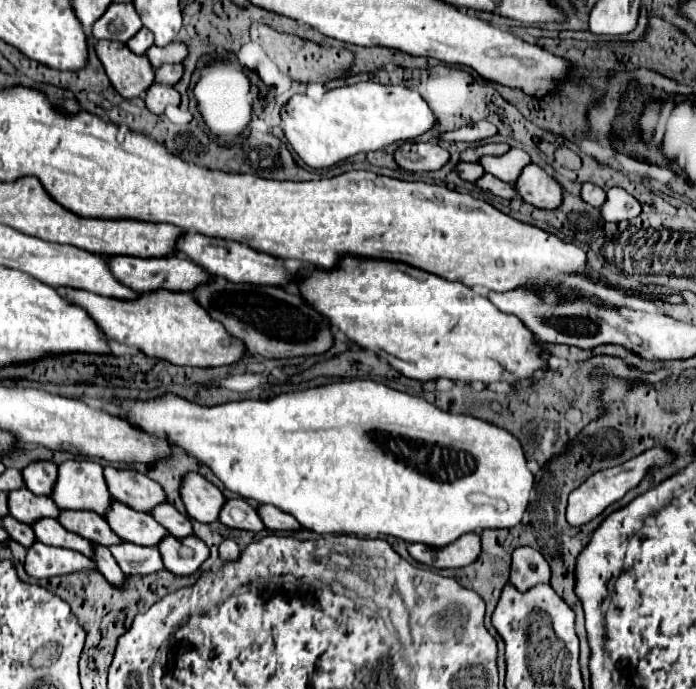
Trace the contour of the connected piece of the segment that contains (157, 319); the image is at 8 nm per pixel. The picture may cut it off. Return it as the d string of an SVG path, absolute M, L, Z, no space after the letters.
M71 287L63 293L67 293L69 301L85 309L109 339L137 347L149 357L189 367L221 367L239 361L245 353L243 343L227 335L227 331L217 321L211 321L211 317L207 317L207 311L199 307L191 293L157 289L151 293L141 293L141 297L135 299L103 297Z

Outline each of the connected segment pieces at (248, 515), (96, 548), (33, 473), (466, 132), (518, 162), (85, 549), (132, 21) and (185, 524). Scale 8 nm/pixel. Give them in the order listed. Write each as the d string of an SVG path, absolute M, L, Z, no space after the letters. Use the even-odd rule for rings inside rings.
M227 499L219 511L219 521L233 529L247 529L247 531L263 529L263 521L245 499Z
M95 543L93 545L93 557L91 557L91 561L97 565L97 569L105 575L107 581L113 581L113 585L121 585L123 583L123 571L115 563L115 559L109 553L107 547Z
M33 461L23 471L25 487L35 495L49 495L57 477L57 465L53 461Z
M477 121L473 125L467 125L467 127L461 127L461 129L455 129L455 131L445 131L445 133L441 133L439 139L443 139L443 141L467 141L467 143L475 143L475 141L487 139L487 137L491 137L495 133L497 133L495 125L491 125L487 121Z
M511 149L507 151L505 155L499 155L499 157L481 157L479 159L479 165L483 165L485 173L491 173L495 175L497 179L501 181L507 181L507 183L513 183L515 177L519 177L521 169L529 163L529 155L521 149Z
M43 517L41 521L31 523L31 529L35 533L35 539L45 543L45 545L53 545L53 547L69 547L75 549L87 557L91 557L91 541L83 539L77 533L71 533L67 529L63 529L59 525L57 519L51 517Z
M111 3L103 17L93 25L95 39L125 43L143 27L133 3Z
M163 501L161 505L155 505L155 507L151 509L151 515L153 515L153 519L155 519L159 525L163 525L169 533L173 533L173 535L179 537L179 539L193 533L191 523L189 523L189 517L183 515L183 513L179 513L179 511L177 511L173 505L169 505L167 501Z

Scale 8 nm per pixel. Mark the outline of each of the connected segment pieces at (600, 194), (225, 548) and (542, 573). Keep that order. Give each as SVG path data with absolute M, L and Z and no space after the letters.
M583 183L583 187L581 187L581 199L585 203L593 205L593 207L599 207L605 201L605 191L601 187L593 185L593 183Z
M223 539L221 545L219 545L219 557L221 557L223 561L229 561L229 559L239 557L239 547L237 547L237 543L235 543L233 539Z
M517 547L513 551L513 563L511 563L511 583L519 591L527 591L537 583L547 583L551 577L549 565L545 557L541 557L539 551L531 547Z

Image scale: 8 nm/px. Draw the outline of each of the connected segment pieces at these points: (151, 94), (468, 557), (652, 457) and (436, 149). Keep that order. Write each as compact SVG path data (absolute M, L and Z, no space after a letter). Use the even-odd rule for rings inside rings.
M153 83L147 93L145 93L145 105L151 113L157 113L161 115L165 111L167 105L179 105L181 101L181 95L169 87L169 85L159 85L159 83Z
M465 533L453 543L439 549L423 543L411 543L407 549L409 549L409 555L419 563L425 563L437 569L447 569L447 567L455 569L455 567L465 567L473 563L481 551L481 545L479 545L477 533Z
M651 449L647 453L641 453L639 457L633 457L629 459L627 463L623 465L617 465L617 467L611 467L611 469L603 469L595 475L591 475L585 483L581 483L571 495L569 495L569 505L567 505L567 523L577 527L577 525L583 525L591 519L595 519L597 515L601 515L605 511L607 505L619 501L629 489L633 489L645 475L645 471L651 467L651 465L661 465L667 461L667 453L663 453L663 449Z
M405 141L395 151L395 163L411 173L437 171L449 161L449 153L435 143Z

